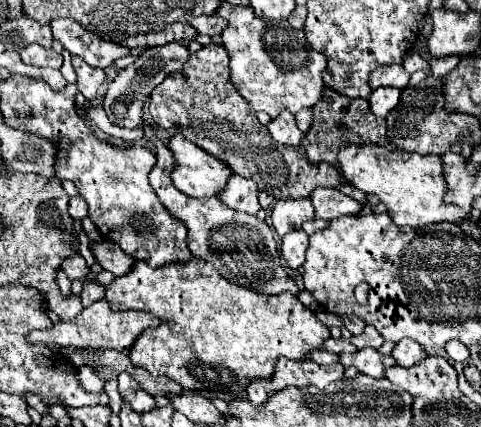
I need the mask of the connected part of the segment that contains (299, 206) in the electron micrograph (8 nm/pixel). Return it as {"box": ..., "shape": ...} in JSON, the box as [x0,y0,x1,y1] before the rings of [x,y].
{"box":[271,199,315,237],"shape":[[[279,199],[273,207],[271,219],[275,231],[279,233],[279,237],[283,237],[291,229],[301,229],[301,225],[313,219],[313,215],[315,211],[311,199]]]}

